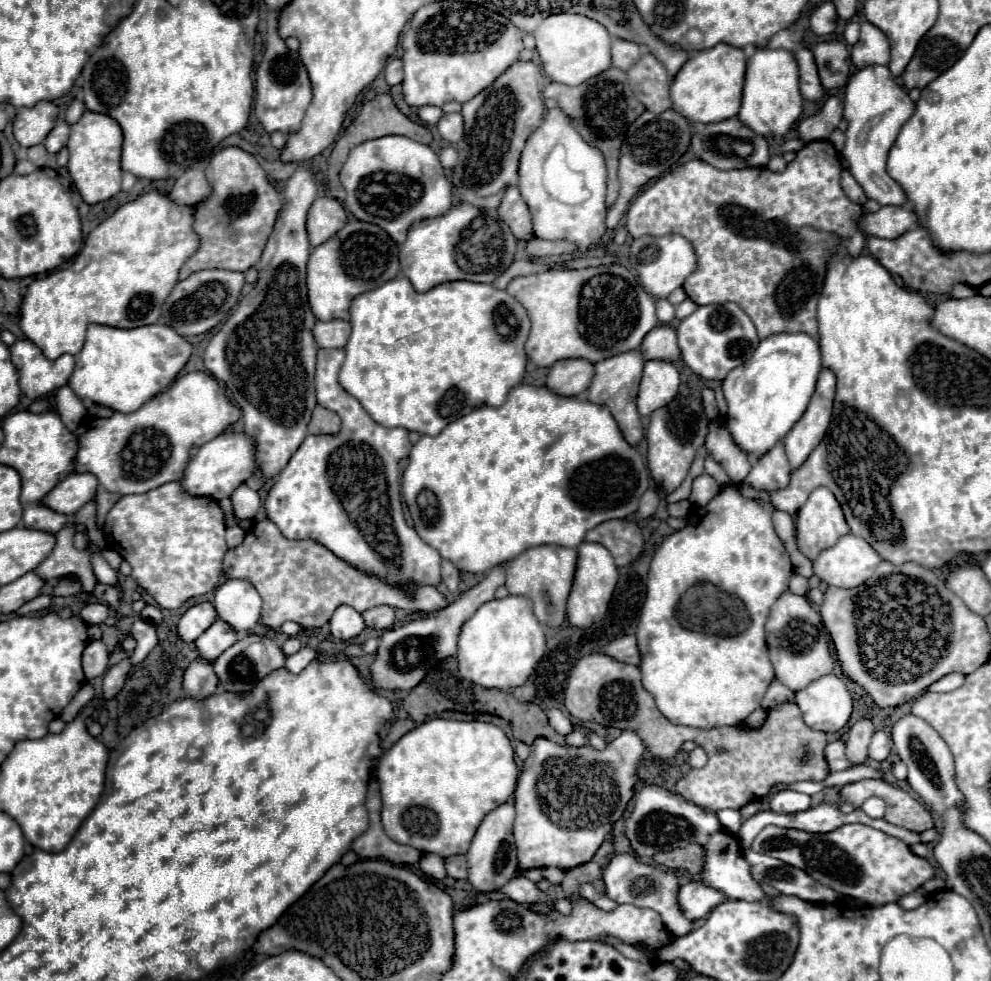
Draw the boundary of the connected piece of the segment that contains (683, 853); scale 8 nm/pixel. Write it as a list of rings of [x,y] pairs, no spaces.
[[[695,843],[687,845],[687,847],[679,847],[675,851],[667,851],[667,853],[659,853],[653,857],[655,863],[665,865],[669,869],[677,869],[677,871],[687,871],[689,875],[699,875],[701,871],[701,863],[703,863],[703,849]]]

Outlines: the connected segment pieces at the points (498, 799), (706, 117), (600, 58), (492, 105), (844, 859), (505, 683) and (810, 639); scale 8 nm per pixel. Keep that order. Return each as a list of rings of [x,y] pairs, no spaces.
[[[434,717],[417,725],[405,733],[389,751],[385,751],[379,761],[377,779],[381,785],[381,819],[385,833],[397,843],[411,845],[421,853],[435,853],[443,859],[465,853],[483,817],[497,805],[509,801],[513,795],[519,775],[513,757],[515,753],[507,735],[491,723]]]
[[[719,43],[707,51],[693,53],[669,85],[671,107],[693,123],[719,123],[739,113],[745,79],[745,55],[741,49]]]
[[[549,15],[533,33],[537,51],[547,77],[563,85],[579,85],[611,67],[611,35],[607,29],[585,15]]]
[[[515,61],[503,75],[495,79],[491,87],[475,95],[471,101],[463,103],[465,137],[459,143],[459,163],[451,171],[453,199],[455,203],[471,203],[473,207],[497,209],[505,187],[517,185],[519,155],[527,137],[535,131],[543,115],[543,85],[545,75],[531,61]]]
[[[767,825],[755,837],[751,847],[753,851],[799,867],[821,885],[831,887],[841,895],[859,899],[871,907],[897,903],[903,895],[913,893],[925,881],[935,877],[933,865],[927,859],[917,857],[901,839],[889,837],[867,825],[843,825],[823,835]]]
[[[517,595],[493,599],[483,603],[461,627],[457,643],[459,677],[487,689],[509,691],[527,681],[543,653],[545,631],[531,611],[531,601]]]
[[[785,591],[771,607],[767,621],[767,645],[771,651],[771,663],[775,667],[775,679],[793,691],[801,691],[815,679],[831,673],[835,667],[821,615],[805,597],[791,591]]]

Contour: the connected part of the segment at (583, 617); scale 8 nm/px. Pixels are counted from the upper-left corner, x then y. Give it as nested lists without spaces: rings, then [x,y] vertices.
[[[583,541],[577,547],[577,553],[579,553],[579,561],[577,561],[573,589],[571,589],[571,595],[569,595],[569,601],[567,601],[567,617],[569,617],[569,623],[573,627],[589,629],[591,625],[605,619],[619,575],[617,575],[617,567],[613,563],[611,553],[603,545]]]

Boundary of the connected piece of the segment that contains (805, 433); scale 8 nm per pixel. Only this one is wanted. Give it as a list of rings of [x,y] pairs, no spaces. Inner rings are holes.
[[[823,369],[819,373],[817,387],[807,411],[783,439],[791,469],[801,467],[807,455],[811,455],[811,451],[821,443],[831,421],[833,397],[835,397],[835,375],[829,369]]]

